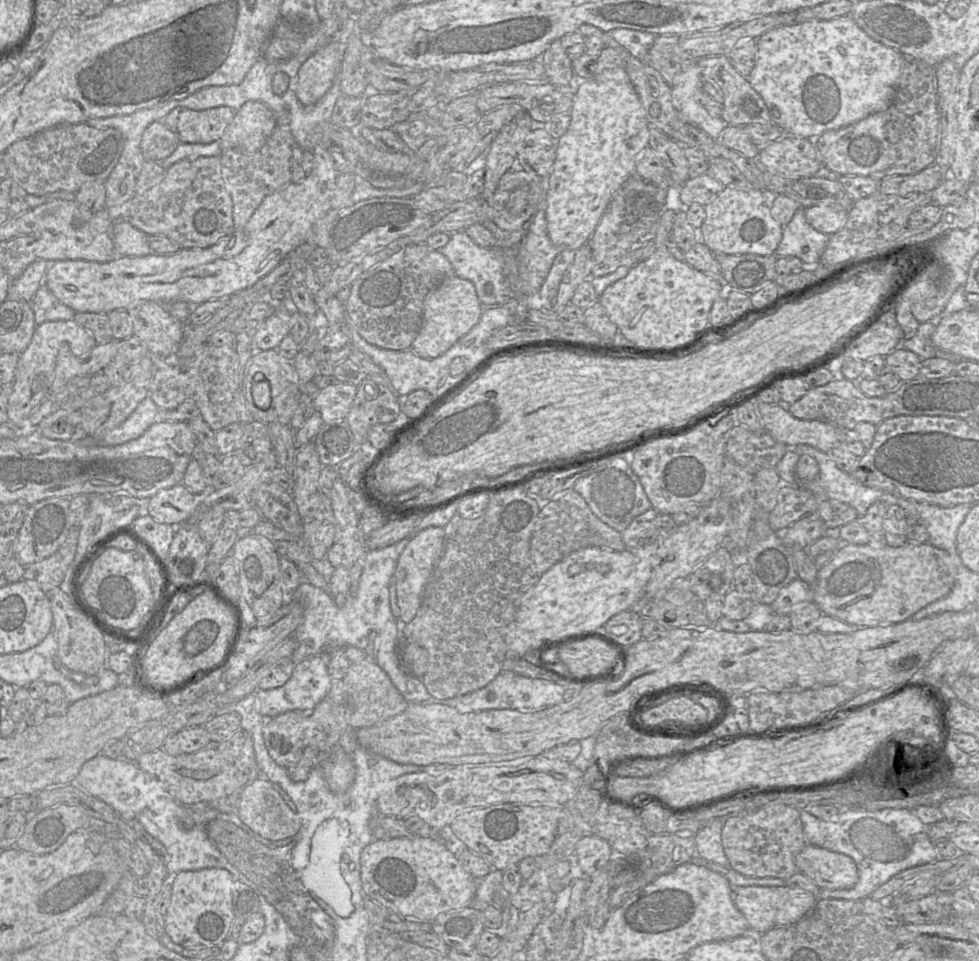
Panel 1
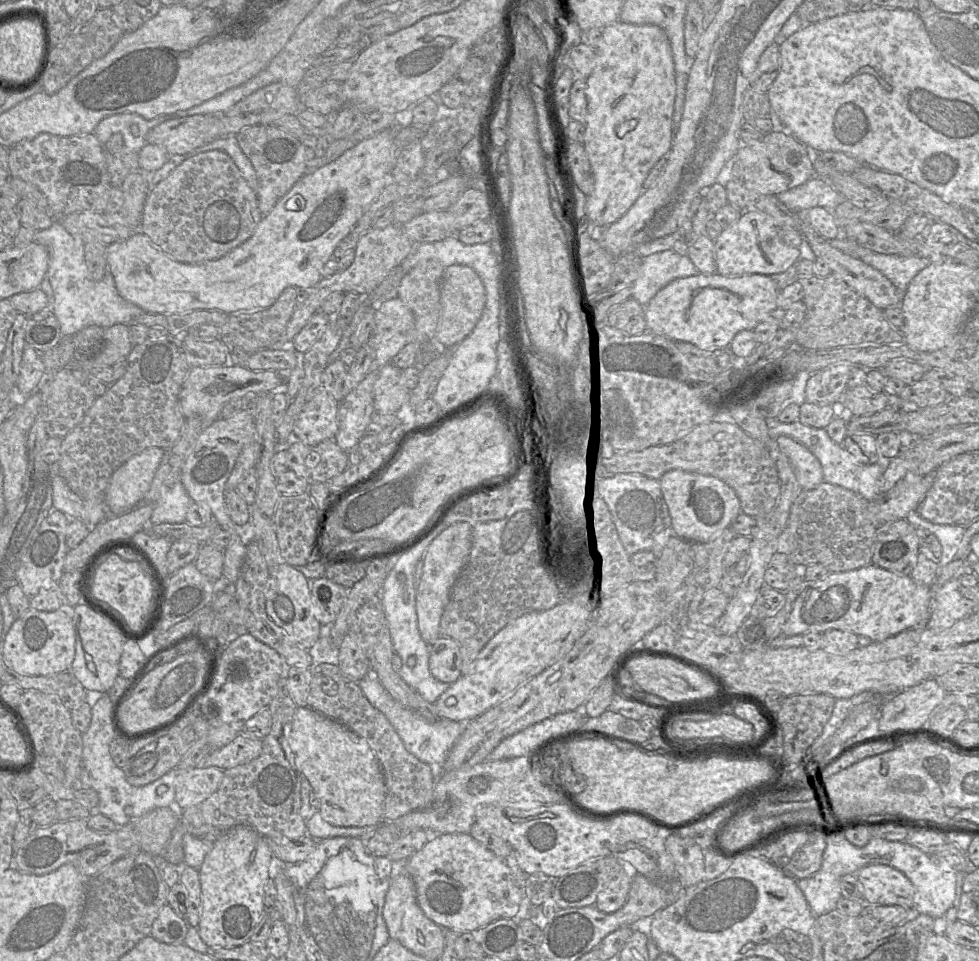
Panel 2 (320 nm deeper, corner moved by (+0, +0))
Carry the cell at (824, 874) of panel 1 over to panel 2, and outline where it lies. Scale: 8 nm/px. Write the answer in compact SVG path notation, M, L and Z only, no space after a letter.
M875 864L859 869L854 875L861 885L865 904L900 905L913 909L915 888L910 879L901 871L887 865Z

